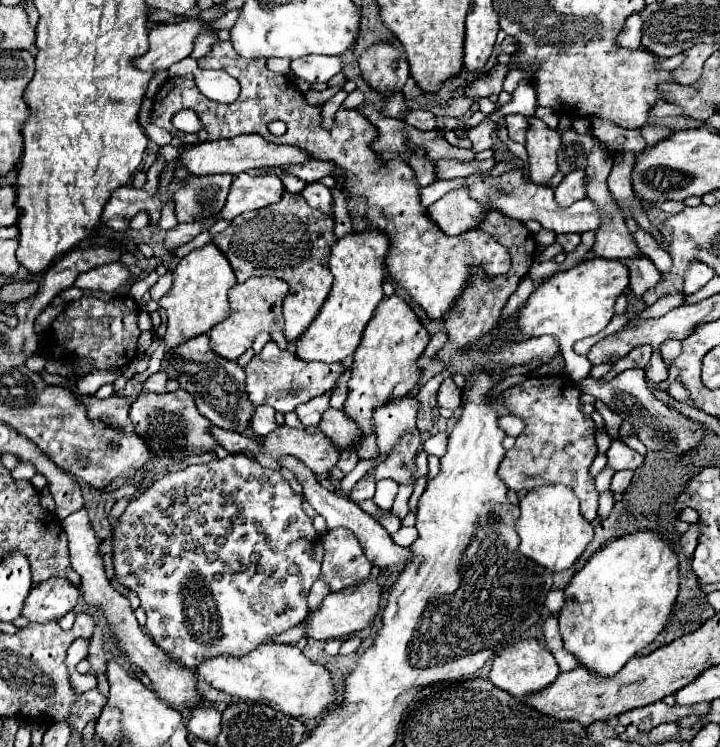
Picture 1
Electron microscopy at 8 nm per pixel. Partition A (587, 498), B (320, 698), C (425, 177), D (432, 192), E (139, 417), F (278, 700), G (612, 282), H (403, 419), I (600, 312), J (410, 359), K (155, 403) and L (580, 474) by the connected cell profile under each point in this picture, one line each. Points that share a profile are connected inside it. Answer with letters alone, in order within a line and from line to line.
A L
B F
C
D
E K
G I
H
J

